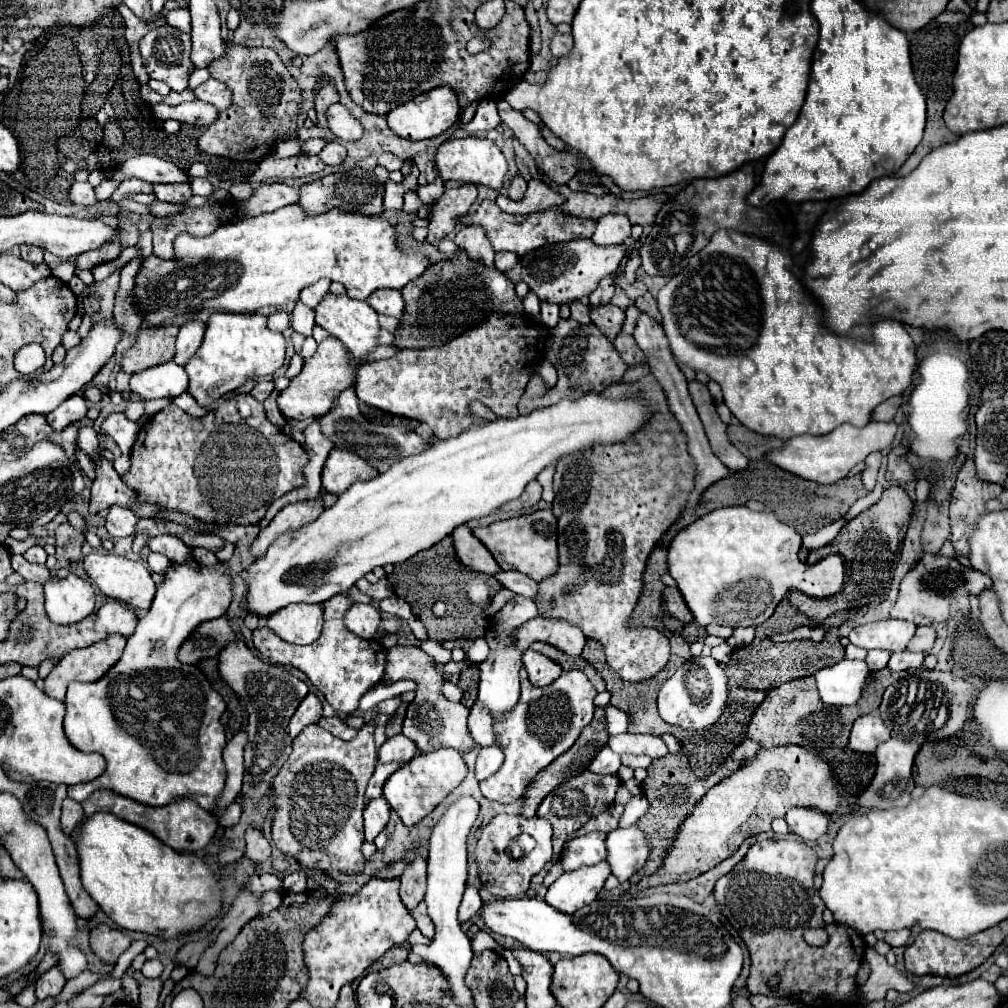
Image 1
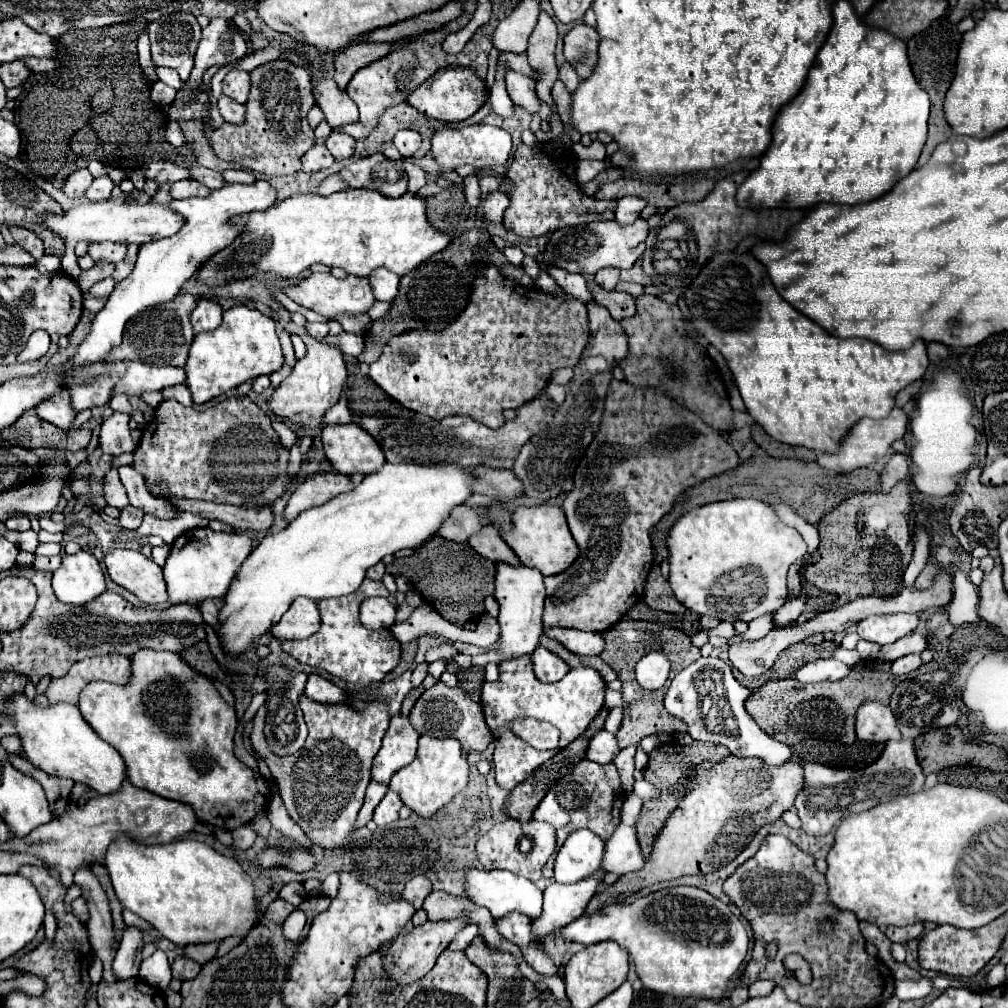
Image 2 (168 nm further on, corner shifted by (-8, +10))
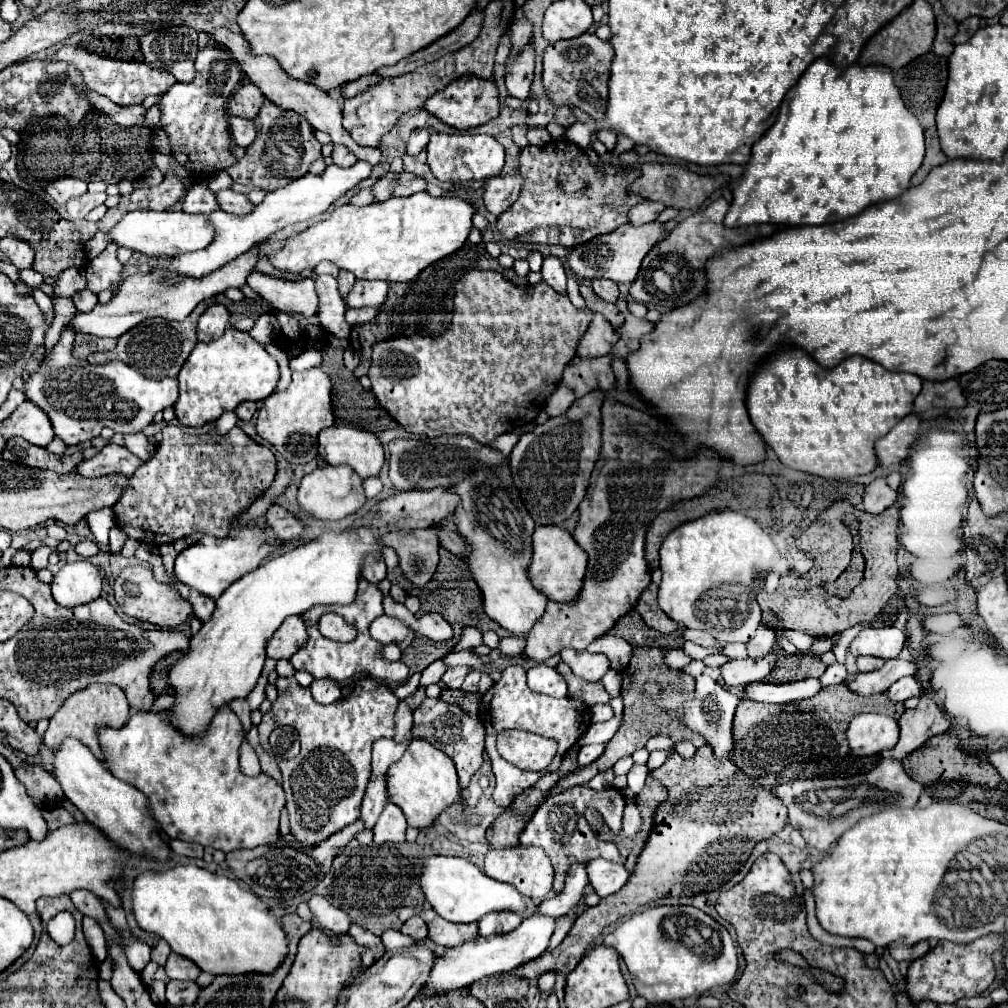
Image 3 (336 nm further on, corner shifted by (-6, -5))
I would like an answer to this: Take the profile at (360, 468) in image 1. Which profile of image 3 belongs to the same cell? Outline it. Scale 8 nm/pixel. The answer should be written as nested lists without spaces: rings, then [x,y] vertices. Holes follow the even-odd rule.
[[[333,425],[319,433],[319,457],[329,465],[351,465],[361,479],[379,475],[383,467],[381,441],[351,425]]]

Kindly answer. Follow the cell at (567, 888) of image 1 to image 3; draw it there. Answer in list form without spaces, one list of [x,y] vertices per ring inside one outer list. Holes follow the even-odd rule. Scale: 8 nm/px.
[[[525,917],[523,923],[505,933],[505,935],[491,935],[491,937],[477,937],[473,941],[461,943],[457,947],[447,949],[443,955],[435,953],[433,959],[433,967],[429,973],[429,979],[425,981],[425,987],[421,989],[423,995],[443,995],[455,989],[463,989],[463,987],[471,987],[475,981],[485,979],[485,977],[493,977],[499,973],[507,973],[531,959],[537,959],[549,945],[549,939],[553,935],[555,929],[555,919],[549,917]]]

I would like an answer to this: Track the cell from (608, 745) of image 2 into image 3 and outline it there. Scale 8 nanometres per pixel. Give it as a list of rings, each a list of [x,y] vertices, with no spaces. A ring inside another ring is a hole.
[[[583,745],[583,747],[579,749],[577,761],[579,761],[581,767],[585,767],[585,765],[593,763],[595,759],[599,759],[603,751],[605,751],[605,745]]]

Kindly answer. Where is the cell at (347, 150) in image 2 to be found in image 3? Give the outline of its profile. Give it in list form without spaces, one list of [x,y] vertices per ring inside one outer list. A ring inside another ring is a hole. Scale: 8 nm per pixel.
[[[335,145],[331,157],[333,157],[333,163],[339,167],[351,167],[357,161],[357,157],[345,145]]]

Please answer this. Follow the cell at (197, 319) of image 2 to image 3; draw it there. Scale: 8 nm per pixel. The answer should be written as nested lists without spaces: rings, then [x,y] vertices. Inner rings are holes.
[[[211,305],[207,311],[199,317],[197,327],[197,339],[199,341],[213,341],[223,335],[223,331],[229,327],[229,311],[225,305]]]

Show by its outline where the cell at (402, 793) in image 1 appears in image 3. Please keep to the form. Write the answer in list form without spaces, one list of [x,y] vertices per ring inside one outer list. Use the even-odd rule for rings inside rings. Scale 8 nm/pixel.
[[[413,739],[405,755],[389,767],[385,777],[389,799],[403,809],[407,823],[417,829],[429,827],[441,811],[459,799],[461,791],[453,761],[441,749],[435,749],[427,739]]]

